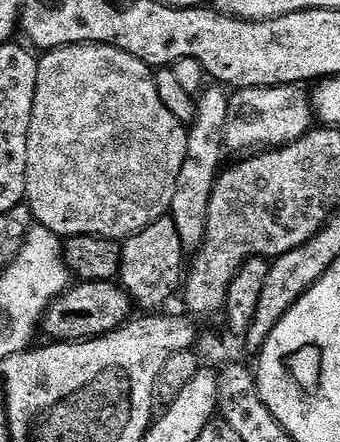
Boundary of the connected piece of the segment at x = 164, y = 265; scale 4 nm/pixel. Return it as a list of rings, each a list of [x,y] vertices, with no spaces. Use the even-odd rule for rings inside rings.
[[[165,216],[150,224],[145,230],[140,230],[127,239],[126,245],[120,251],[119,285],[129,295],[141,311],[156,312],[172,298],[172,293],[182,286],[182,267],[185,265],[186,251],[178,236],[178,228],[171,216]]]

